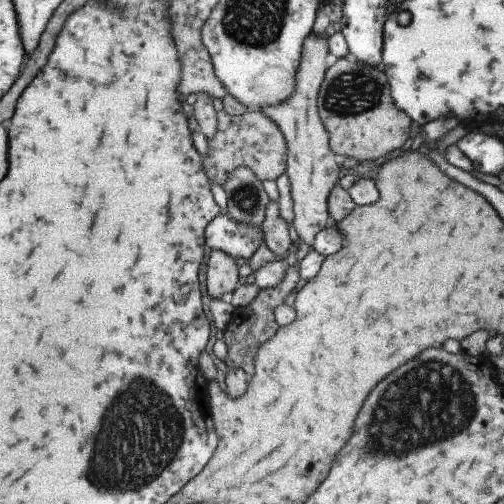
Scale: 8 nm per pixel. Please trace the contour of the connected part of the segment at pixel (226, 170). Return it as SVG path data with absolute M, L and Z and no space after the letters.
M224 110L220 111L217 113L216 132L215 136L208 141L210 156L206 159L203 158L203 167L210 180L223 186L226 177L229 177L229 174L233 173L240 165L246 165L249 169L252 169L258 180L262 182L266 179L276 181L285 172L287 167L285 165L287 163L287 144L284 135L278 125L260 111L248 111L243 115L231 115Z

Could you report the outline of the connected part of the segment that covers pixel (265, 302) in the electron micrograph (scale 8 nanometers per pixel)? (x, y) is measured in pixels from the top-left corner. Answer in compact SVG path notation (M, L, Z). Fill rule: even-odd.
M287 266L285 276L278 285L271 289L259 289L257 297L248 307L235 310L234 320L238 320L238 322L234 322L234 324L228 323L223 332L223 341L228 346L228 358L225 363L230 369L242 369L244 372L248 372L249 376L254 374L254 362L259 348L267 340L270 340L279 329L274 311L285 303L286 296L296 288L298 280L300 280L298 268L289 268Z

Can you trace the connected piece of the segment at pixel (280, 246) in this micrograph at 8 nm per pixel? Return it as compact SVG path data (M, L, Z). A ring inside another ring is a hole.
M269 200L266 206L261 229L265 234L265 243L270 252L277 256L286 256L295 245L293 231L279 212L279 200Z

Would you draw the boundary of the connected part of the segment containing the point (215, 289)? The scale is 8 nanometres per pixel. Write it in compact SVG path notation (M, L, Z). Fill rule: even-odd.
M212 250L206 282L207 291L212 299L228 299L239 287L239 261L222 251Z

